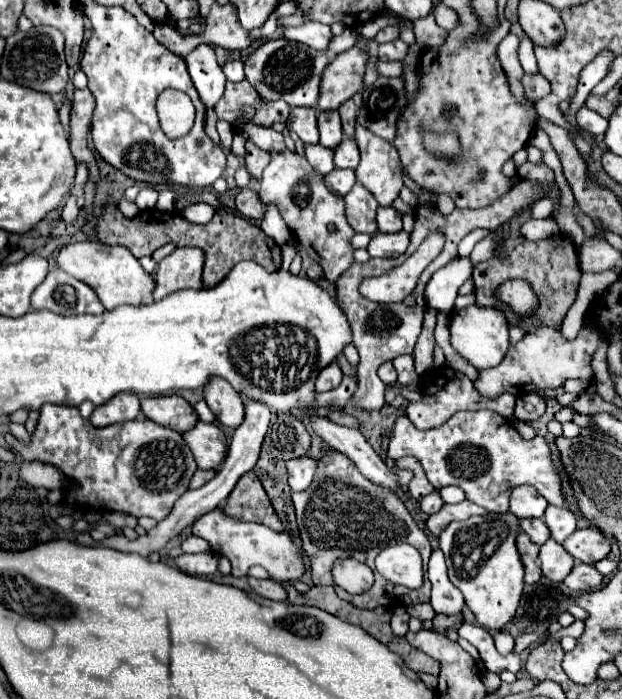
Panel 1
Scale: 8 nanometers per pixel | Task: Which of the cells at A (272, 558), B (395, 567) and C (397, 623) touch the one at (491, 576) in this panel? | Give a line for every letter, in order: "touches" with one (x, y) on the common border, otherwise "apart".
A: apart
B: apart
C: apart

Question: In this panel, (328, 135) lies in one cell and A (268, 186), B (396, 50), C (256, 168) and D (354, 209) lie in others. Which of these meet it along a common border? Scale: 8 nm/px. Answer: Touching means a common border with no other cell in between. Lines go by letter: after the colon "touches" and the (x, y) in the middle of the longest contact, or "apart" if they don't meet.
A: apart
B: apart
C: apart
D: apart

